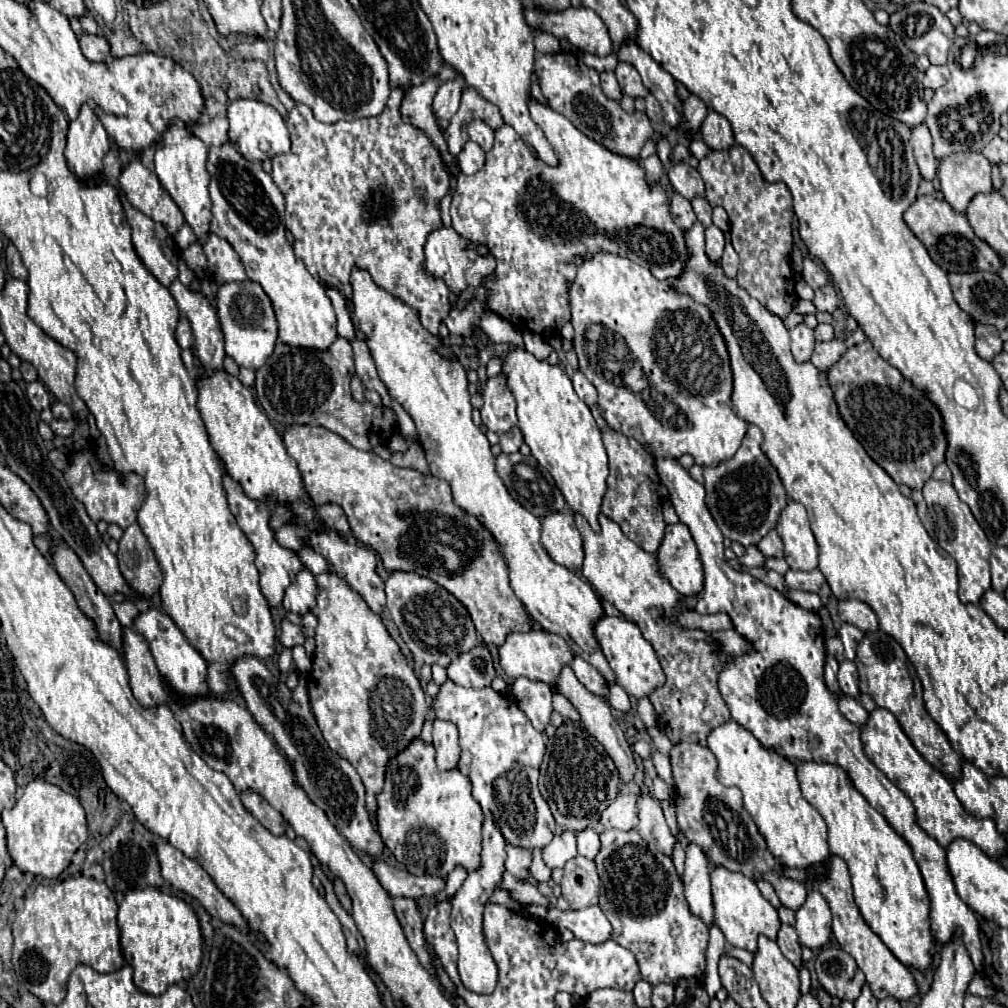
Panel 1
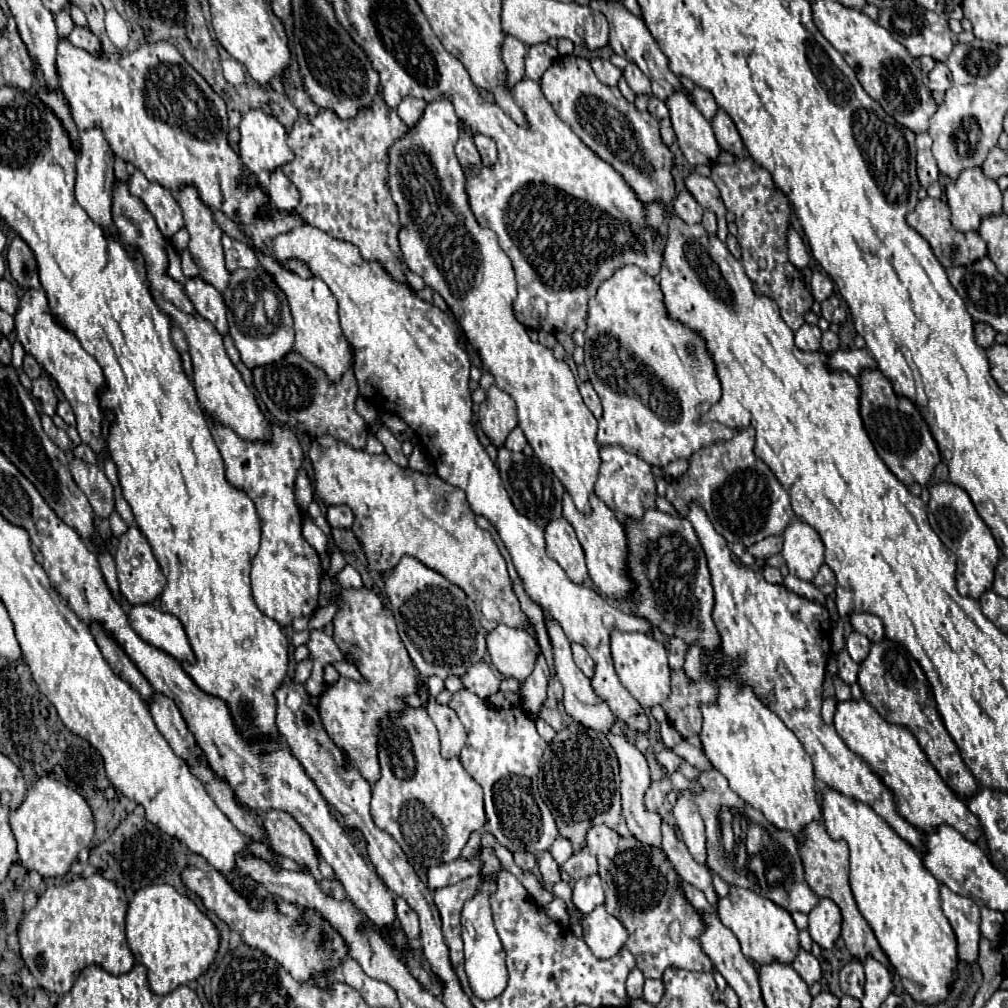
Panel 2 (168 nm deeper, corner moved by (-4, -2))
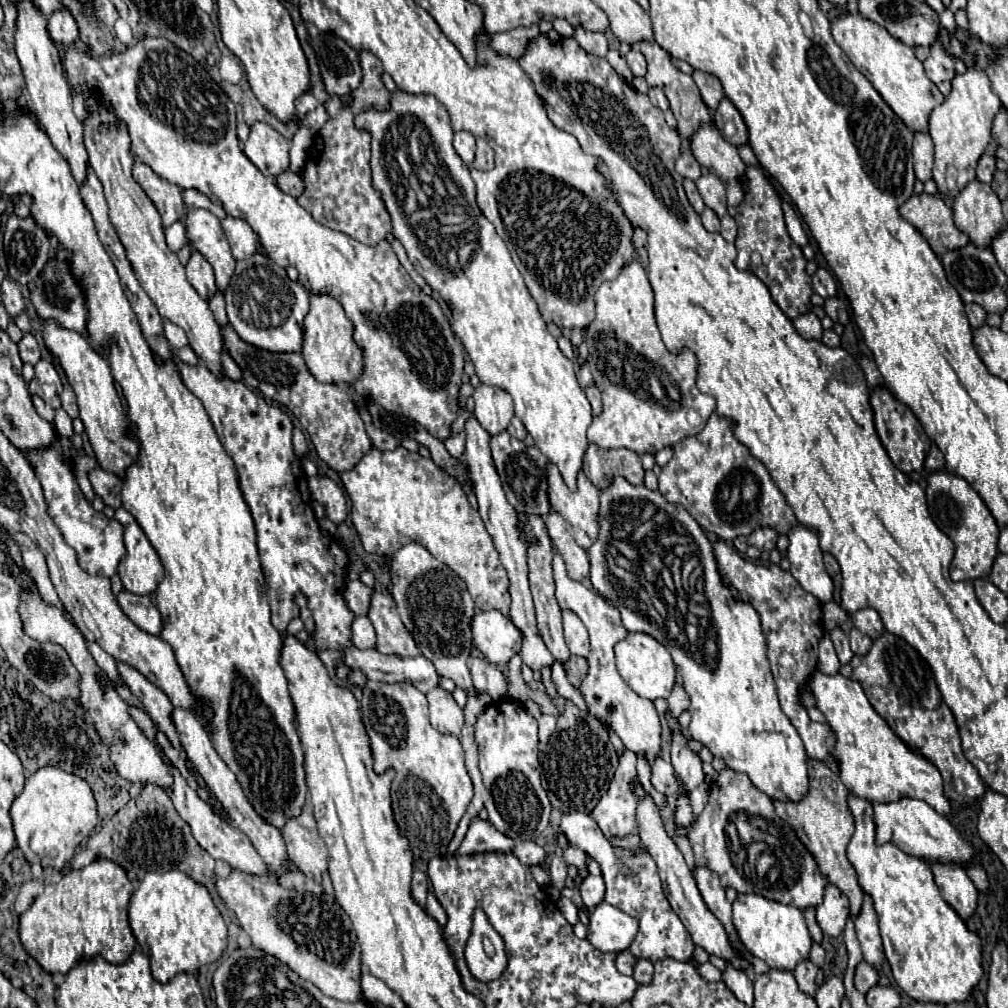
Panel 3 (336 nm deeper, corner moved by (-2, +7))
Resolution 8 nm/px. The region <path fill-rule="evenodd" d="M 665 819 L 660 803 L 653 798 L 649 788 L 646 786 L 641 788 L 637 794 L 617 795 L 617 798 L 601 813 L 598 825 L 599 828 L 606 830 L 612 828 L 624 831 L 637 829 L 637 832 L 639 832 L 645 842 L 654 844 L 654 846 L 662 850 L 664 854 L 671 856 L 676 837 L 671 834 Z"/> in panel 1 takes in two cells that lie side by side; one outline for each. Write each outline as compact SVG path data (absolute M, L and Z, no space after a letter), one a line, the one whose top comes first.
M643 787L636 794L637 832L645 842L671 856L676 837L671 834L660 803L653 798L649 788Z
M636 794L617 795L617 798L605 808L598 820L599 828L634 830L638 824L636 813Z

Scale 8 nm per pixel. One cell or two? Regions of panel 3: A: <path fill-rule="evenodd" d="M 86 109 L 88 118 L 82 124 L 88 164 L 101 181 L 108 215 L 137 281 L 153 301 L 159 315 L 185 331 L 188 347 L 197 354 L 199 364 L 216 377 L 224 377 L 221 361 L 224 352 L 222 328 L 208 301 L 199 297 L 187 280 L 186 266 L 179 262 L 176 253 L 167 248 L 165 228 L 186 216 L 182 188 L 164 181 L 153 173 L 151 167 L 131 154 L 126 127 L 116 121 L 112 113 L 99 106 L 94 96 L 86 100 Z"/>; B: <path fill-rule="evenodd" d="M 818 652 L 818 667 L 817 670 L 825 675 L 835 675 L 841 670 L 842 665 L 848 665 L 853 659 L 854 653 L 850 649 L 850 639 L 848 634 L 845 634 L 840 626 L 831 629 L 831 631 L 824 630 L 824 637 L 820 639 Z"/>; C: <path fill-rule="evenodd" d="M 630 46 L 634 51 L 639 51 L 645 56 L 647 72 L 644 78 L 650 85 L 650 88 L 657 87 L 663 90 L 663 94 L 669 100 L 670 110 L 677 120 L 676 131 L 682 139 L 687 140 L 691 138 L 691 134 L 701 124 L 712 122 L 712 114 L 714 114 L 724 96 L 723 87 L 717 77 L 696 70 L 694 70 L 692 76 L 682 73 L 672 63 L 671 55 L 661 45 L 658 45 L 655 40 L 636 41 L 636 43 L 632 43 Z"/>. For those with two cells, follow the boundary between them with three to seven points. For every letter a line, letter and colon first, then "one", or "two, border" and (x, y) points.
A: two, border (136, 158), (132, 164), (131, 176), (154, 205), (164, 228)
B: two, border (829, 632), (828, 637), (841, 665)
C: two, border (692, 76), (700, 98), (711, 114)

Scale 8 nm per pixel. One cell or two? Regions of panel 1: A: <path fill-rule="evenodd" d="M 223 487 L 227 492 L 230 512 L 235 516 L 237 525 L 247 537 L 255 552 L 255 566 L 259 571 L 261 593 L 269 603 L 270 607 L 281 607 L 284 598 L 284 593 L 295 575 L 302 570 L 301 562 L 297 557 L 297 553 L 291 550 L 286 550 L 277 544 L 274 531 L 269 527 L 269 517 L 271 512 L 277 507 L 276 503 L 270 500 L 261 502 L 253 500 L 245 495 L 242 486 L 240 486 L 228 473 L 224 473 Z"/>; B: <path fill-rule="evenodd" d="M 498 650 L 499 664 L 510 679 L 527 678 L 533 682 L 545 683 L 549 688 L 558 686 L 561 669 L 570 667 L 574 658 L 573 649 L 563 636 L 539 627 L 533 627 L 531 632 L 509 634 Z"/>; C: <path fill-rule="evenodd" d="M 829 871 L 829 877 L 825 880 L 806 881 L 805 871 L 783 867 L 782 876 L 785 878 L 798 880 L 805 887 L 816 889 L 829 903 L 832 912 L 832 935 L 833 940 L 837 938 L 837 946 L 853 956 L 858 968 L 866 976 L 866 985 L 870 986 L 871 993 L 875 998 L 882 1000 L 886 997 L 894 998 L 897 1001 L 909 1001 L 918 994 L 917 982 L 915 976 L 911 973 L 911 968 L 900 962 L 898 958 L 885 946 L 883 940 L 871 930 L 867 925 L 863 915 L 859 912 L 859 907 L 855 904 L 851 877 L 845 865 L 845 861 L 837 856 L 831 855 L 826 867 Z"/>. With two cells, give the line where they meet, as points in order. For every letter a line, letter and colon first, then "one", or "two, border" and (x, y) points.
A: one
B: one
C: one

